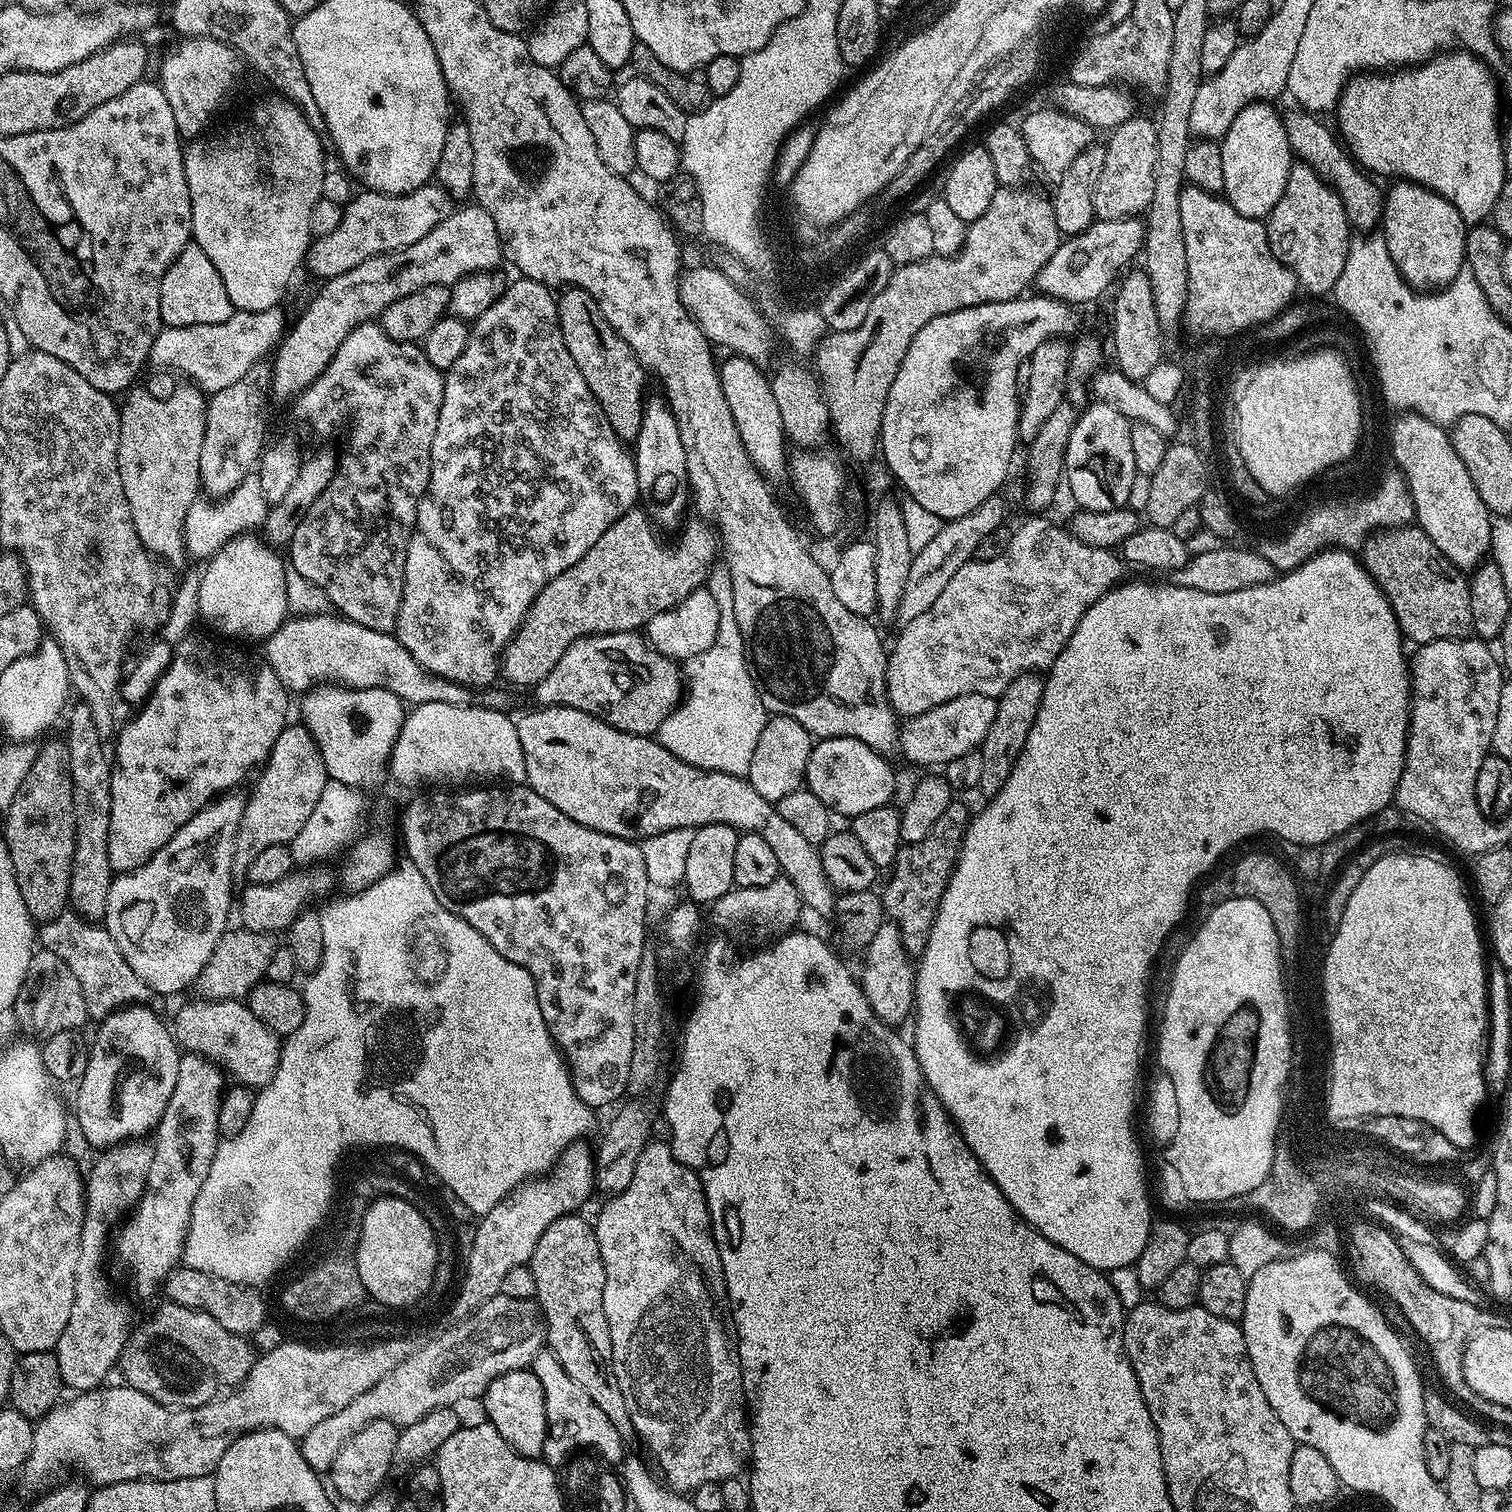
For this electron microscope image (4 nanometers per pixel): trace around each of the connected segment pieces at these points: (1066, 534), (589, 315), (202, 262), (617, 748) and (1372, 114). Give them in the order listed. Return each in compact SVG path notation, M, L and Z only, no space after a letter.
M1036 514L1033 516L1036 517L1033 520L1026 521L1009 538L1004 552L990 557L989 560L980 560L980 558L969 560L954 574L954 578L950 579L942 594L935 599L934 606L931 606L930 610L926 610L924 614L914 618L913 621L905 623L900 628L902 630L900 637L896 640L896 645L893 648L891 645L888 652L888 669L886 670L888 701L893 710L895 710L897 717L909 718L923 715L928 710L932 710L950 699L958 698L959 695L984 694L998 698L1004 693L1006 686L1010 686L1010 682L1014 682L1014 678L1018 678L1024 672L1043 673L1051 668L1053 662L1058 658L1058 654L1062 654L1062 646L1066 646L1066 642L1070 642L1070 634L1074 634L1078 622L1082 622L1082 614L1086 614L1086 610L1090 610L1090 606L1094 606L1094 602L1098 602L1098 598L1102 598L1108 593L1109 588L1116 587L1117 584L1125 579L1125 561L1115 551L1107 548L1086 546L1084 542L1078 542L1076 538L1071 536L1071 533L1065 527L1062 529L1056 524L1051 524L1048 520L1043 520L1040 517L1043 515Z
M565 287L559 293L556 309L558 322L562 330L562 342L566 342L566 350L570 350L570 358L582 370L582 378L586 378L586 386L594 394L598 406L602 406L602 414L625 442L635 442L638 432L642 430L644 417L644 376L646 369L639 358L630 350L630 346L606 322L606 314L590 293L581 288Z
M188 243L162 278L161 321L170 328L217 324L226 322L226 318L230 318L233 311L230 294L226 294L226 286L222 286L222 277L218 275L218 270L214 270L214 262L210 262L210 258L202 254L196 243Z
M540 706L535 710L537 712L528 712L516 720L518 742L522 742L522 754L526 758L526 784L546 798L550 806L558 806L566 818L574 818L574 822L590 826L590 830L633 842L657 836L666 830L695 830L707 824L725 824L741 834L753 832L758 834L758 838L766 838L766 842L770 842L770 850L774 850L774 858L778 858L781 873L794 882L803 907L813 908L820 916L833 915L837 893L826 878L826 870L822 870L819 847L806 842L804 835L782 818L779 807L762 798L747 778L695 768L693 764L682 762L670 754L670 750L660 745L659 739L623 732L577 708Z
M1445 50L1422 64L1403 70L1372 70L1367 74L1356 74L1344 85L1334 109L1334 117L1340 123L1339 135L1361 168L1377 177L1396 176L1392 178L1421 184L1437 192L1456 207L1468 226L1483 224L1491 217L1494 202L1498 202L1498 190L1502 190L1506 179L1500 124L1502 92L1500 88L1496 89L1496 80L1484 63L1475 52Z

